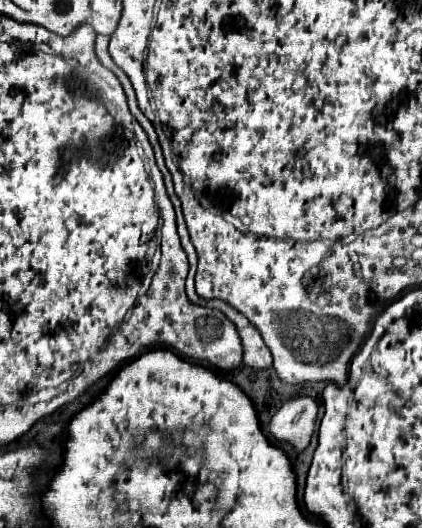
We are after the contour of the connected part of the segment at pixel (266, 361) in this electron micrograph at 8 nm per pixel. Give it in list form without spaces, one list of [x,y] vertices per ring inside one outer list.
[[[185,240],[185,252],[189,256],[189,276],[187,276],[187,296],[193,304],[197,306],[207,306],[207,308],[215,308],[215,310],[221,310],[237,328],[239,332],[239,338],[241,338],[241,344],[243,344],[243,364],[251,366],[251,368],[271,368],[273,364],[273,358],[271,358],[271,352],[269,348],[265,346],[261,334],[257,332],[257,328],[253,324],[249,324],[249,320],[239,314],[235,308],[231,308],[227,302],[221,302],[221,300],[203,300],[197,296],[195,292],[195,284],[193,284],[193,278],[195,278],[195,270],[197,270],[197,256],[195,256],[195,250],[187,250],[189,248],[189,242]]]

